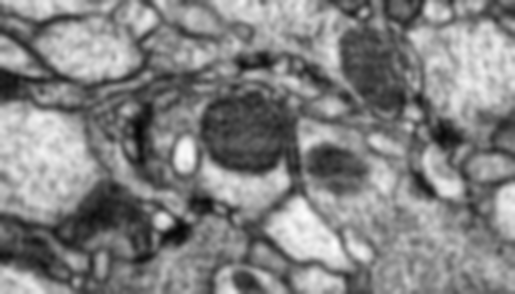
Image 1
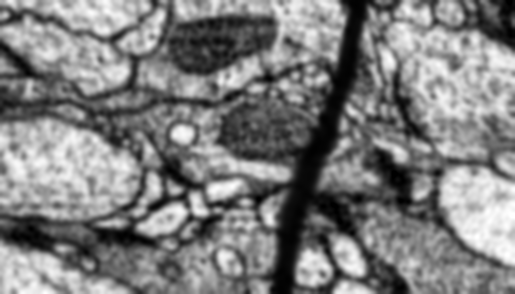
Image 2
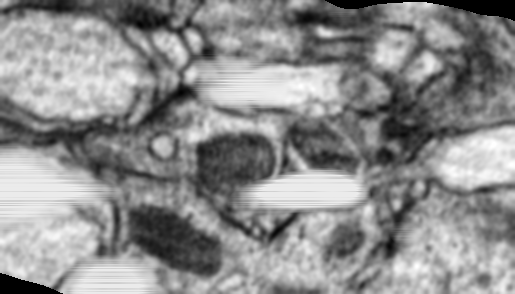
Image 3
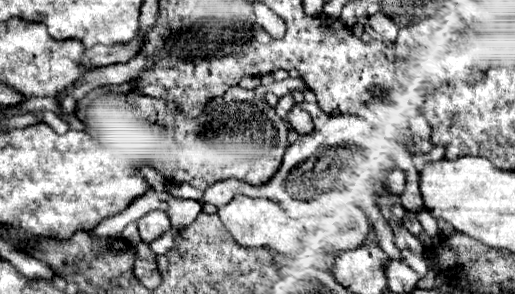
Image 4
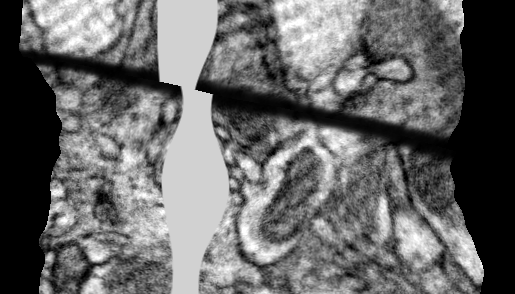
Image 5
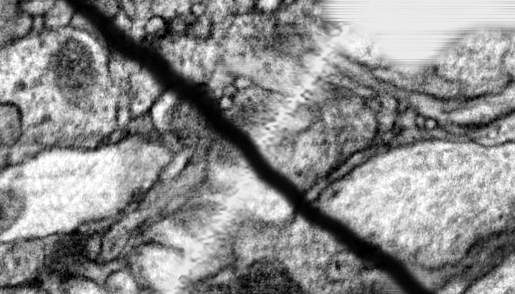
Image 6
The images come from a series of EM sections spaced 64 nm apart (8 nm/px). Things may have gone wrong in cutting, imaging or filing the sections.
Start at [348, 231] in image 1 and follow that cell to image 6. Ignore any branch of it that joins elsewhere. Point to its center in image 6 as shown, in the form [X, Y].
[123, 286]

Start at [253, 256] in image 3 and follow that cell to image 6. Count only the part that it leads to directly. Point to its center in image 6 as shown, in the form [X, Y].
[260, 48]

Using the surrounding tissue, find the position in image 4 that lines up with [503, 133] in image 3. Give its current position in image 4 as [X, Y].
[488, 233]

